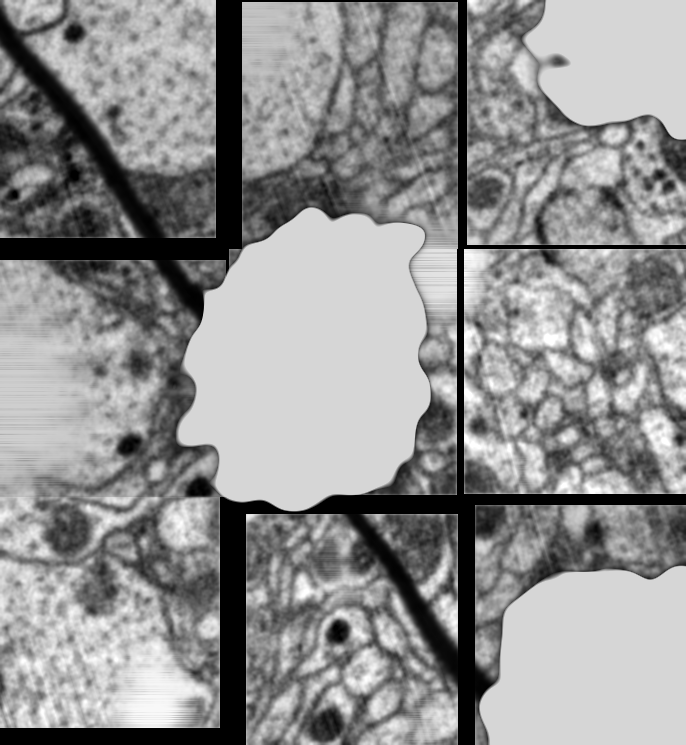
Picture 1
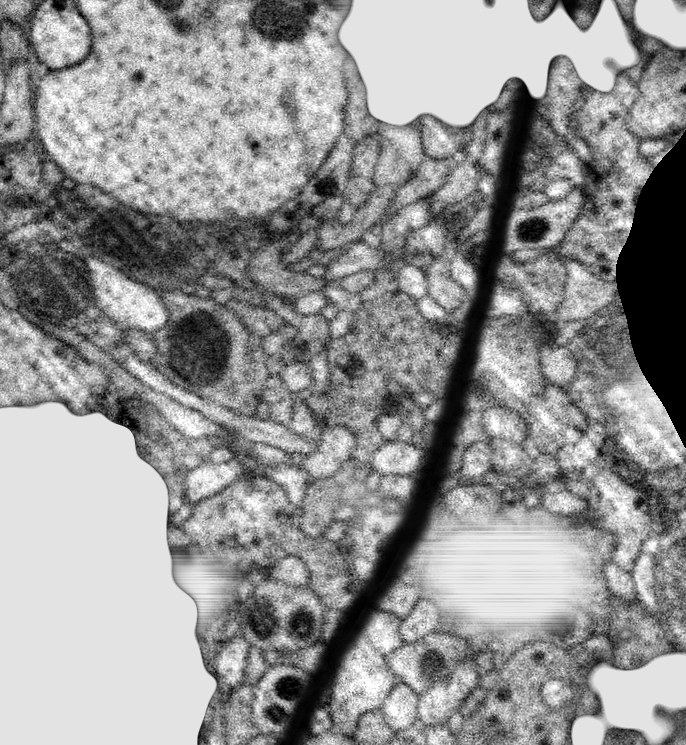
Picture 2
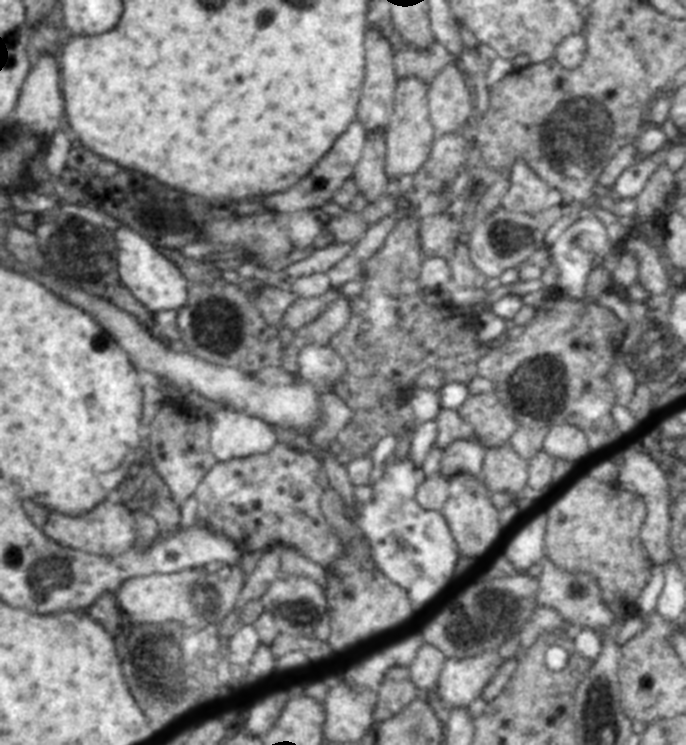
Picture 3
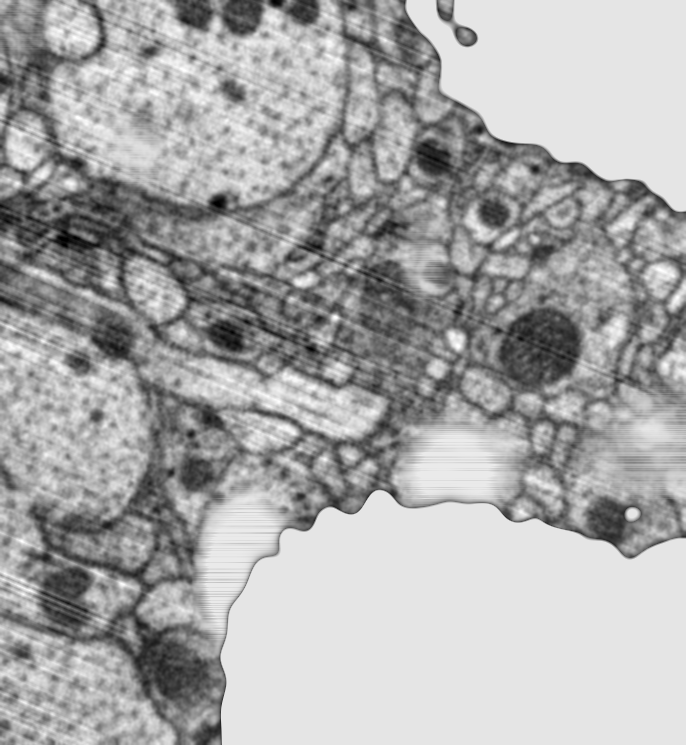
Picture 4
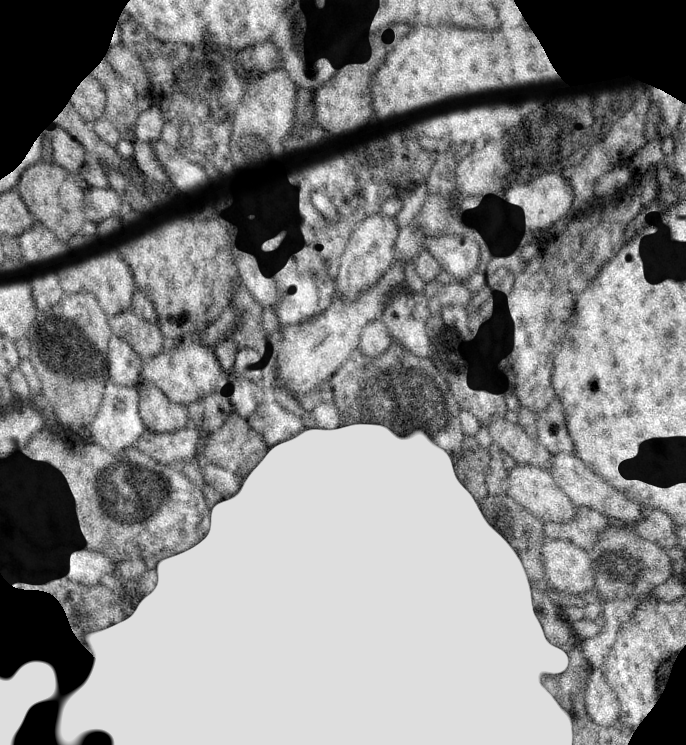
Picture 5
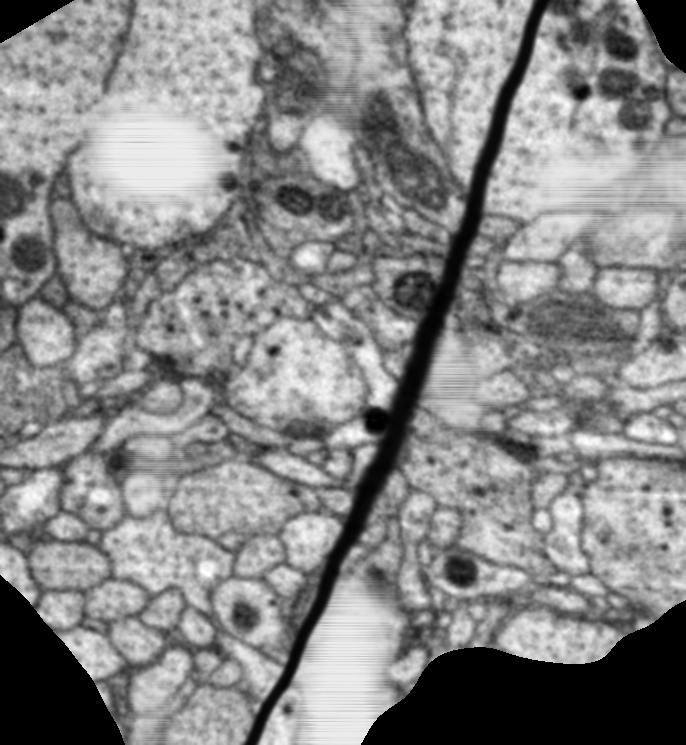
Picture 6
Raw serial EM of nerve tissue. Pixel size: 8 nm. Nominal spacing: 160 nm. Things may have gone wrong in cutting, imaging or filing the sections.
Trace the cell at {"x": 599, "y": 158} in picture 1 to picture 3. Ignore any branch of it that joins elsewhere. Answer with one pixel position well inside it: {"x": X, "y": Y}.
{"x": 574, "y": 253}

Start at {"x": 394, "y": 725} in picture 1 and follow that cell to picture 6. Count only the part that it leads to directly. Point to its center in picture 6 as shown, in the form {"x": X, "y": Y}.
{"x": 54, "y": 565}

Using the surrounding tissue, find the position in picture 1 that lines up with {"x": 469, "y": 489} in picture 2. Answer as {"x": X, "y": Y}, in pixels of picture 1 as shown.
{"x": 535, "y": 453}

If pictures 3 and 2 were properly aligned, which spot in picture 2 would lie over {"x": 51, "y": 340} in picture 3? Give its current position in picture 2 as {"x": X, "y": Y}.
{"x": 25, "y": 376}

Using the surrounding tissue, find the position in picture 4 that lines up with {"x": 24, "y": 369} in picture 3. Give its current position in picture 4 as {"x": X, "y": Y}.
{"x": 28, "y": 376}

